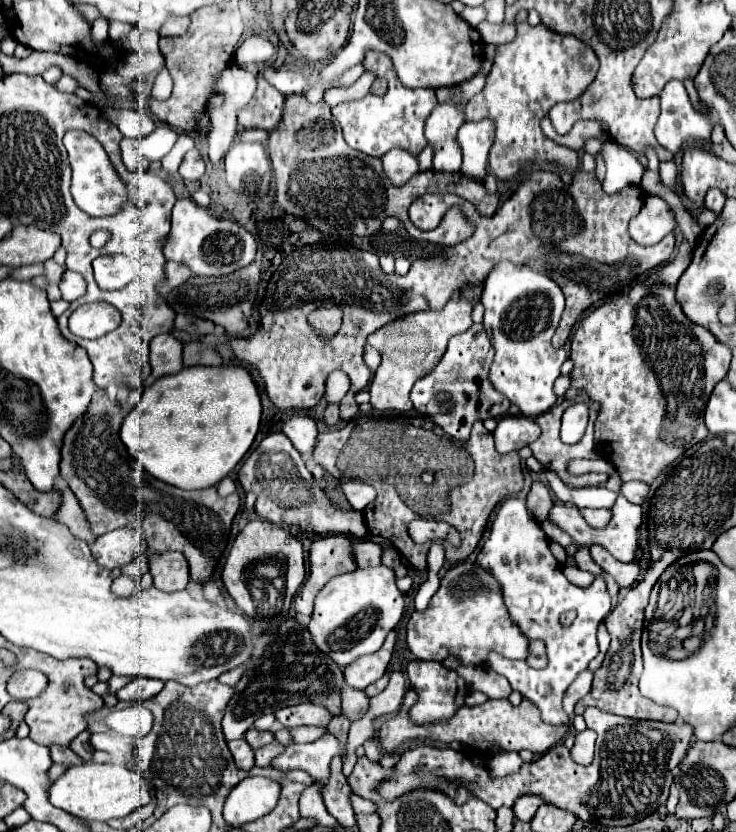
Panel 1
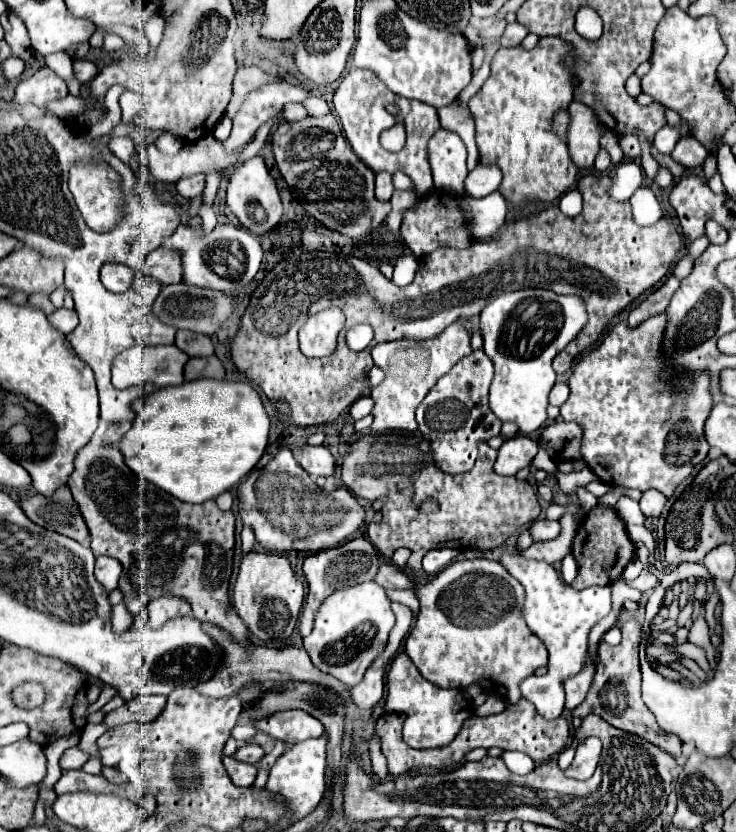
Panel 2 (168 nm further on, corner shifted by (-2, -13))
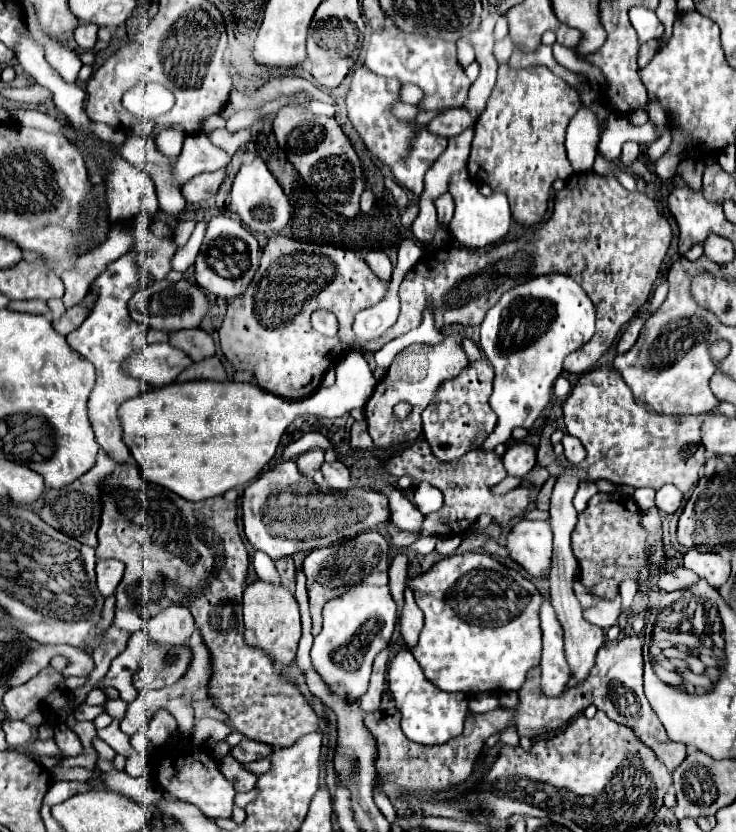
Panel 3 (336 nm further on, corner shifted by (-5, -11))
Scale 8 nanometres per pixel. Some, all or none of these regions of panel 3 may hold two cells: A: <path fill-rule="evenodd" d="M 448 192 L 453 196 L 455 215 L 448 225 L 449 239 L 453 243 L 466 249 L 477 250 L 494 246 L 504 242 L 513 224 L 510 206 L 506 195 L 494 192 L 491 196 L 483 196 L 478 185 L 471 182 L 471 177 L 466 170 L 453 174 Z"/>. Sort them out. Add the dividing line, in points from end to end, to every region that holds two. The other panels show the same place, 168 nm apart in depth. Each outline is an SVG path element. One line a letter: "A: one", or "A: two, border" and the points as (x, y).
A: one

